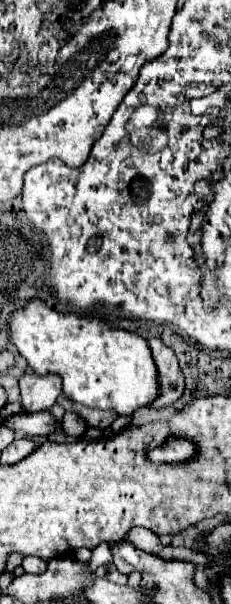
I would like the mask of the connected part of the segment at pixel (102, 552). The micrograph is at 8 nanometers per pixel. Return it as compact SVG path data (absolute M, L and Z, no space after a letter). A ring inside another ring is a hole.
M102 542L92 551L92 557L89 561L90 570L95 570L100 565L112 562L112 554L109 545L109 543Z

